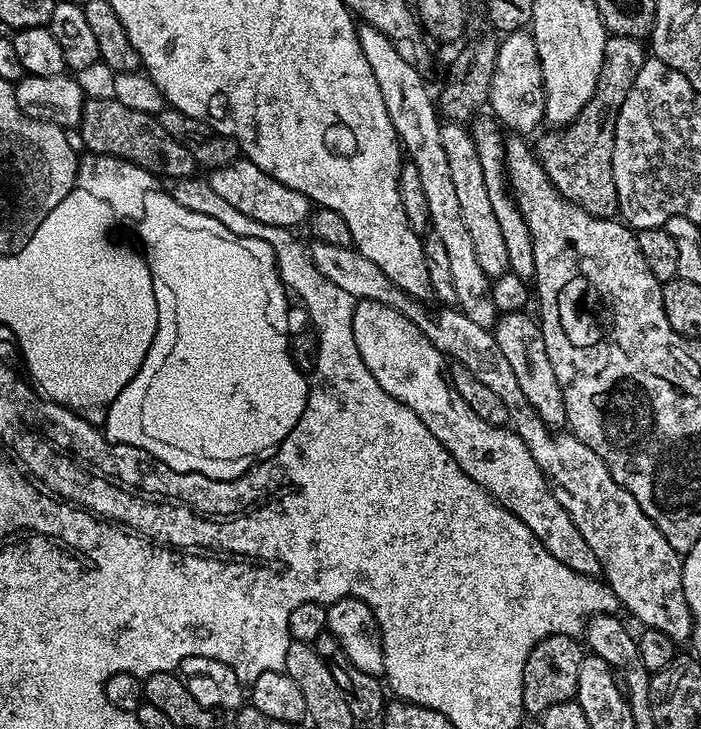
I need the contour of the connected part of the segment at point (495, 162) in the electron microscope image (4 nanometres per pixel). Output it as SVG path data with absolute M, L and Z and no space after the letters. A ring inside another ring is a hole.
M478 116L473 119L470 131L475 142L475 150L481 163L482 174L485 175L486 190L489 192L490 206L493 207L494 218L501 227L502 238L505 239L507 262L509 271L525 281L534 278L534 250L533 239L530 238L529 227L518 210L513 193L507 186L507 168L505 166L505 135L501 125L495 117Z

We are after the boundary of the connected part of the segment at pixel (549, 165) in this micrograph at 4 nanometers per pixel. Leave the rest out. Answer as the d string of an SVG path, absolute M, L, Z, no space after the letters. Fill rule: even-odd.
M609 35L604 51L602 70L598 78L598 86L586 102L584 109L578 114L578 118L563 129L561 136L548 136L538 144L538 159L540 165L546 170L550 182L572 204L576 204L591 216L612 218L618 212L618 190L614 186L614 170L612 159L614 158L614 134L616 133L616 119L620 113L622 102L626 102L626 94L630 86L634 86L634 78L638 78L638 70L642 70L646 59L646 48L639 39L634 36Z

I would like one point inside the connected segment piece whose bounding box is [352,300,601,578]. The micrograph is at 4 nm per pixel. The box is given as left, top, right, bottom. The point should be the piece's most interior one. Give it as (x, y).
(404, 362)

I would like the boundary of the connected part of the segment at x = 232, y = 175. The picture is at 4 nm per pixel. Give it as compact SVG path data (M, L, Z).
M237 158L226 166L211 169L206 179L214 194L220 195L225 202L230 202L234 210L242 210L246 218L254 218L254 222L262 222L266 226L285 230L296 230L292 228L298 227L299 224L301 227L308 219L310 201L302 194L298 194L298 190L290 190L290 186L282 186L278 178L270 178L270 174L266 174L249 160Z

